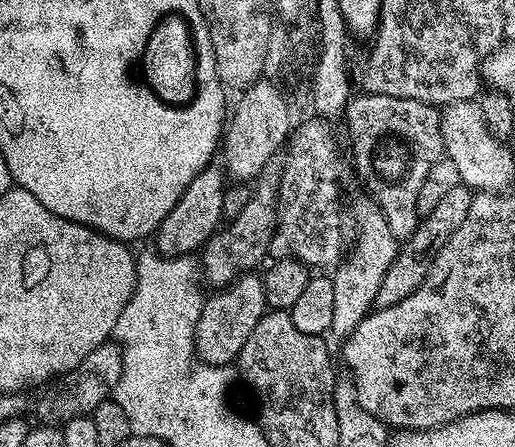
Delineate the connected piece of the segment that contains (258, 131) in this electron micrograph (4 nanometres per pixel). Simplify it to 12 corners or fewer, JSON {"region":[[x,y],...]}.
{"region":[[266,79],[243,89],[222,167],[252,182],[289,143],[289,97]]}

